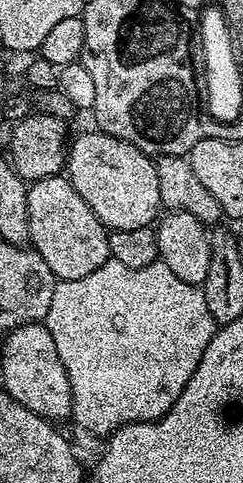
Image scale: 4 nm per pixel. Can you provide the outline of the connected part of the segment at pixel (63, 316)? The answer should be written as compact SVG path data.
M110 260L95 268L95 272L90 272L88 276L83 276L79 280L58 281L55 292L51 296L51 308L43 324L51 332L51 340L55 340L59 360L63 360L67 380L71 380L72 421L77 421L87 433L101 434L100 436L114 434L120 426L132 422L155 422L163 417L173 407L175 400L179 400L183 388L187 388L199 360L203 360L203 352L207 352L207 344L211 344L215 329L211 308L207 308L204 289L179 280L179 276L175 276L175 272L171 272L171 268L167 268L167 264L159 260L147 264L147 268L126 268L124 264Z

